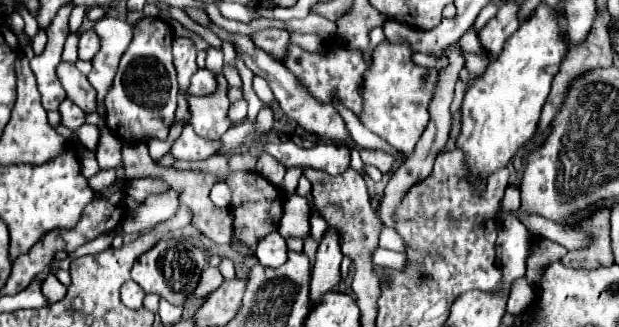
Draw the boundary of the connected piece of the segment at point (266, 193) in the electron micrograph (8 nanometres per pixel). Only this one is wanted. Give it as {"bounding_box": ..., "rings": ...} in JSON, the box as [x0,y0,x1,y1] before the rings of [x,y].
{"bounding_box":[174,155,284,251],"rings":[[[212,155],[204,161],[174,161],[174,169],[192,169],[192,171],[206,171],[222,181],[226,181],[228,187],[232,187],[232,201],[230,201],[230,215],[232,215],[232,239],[230,245],[232,249],[246,247],[250,251],[256,251],[258,241],[264,239],[268,233],[278,231],[280,219],[284,215],[284,193],[268,183],[262,175],[256,171],[232,171],[228,165],[228,159],[222,155]]]}

